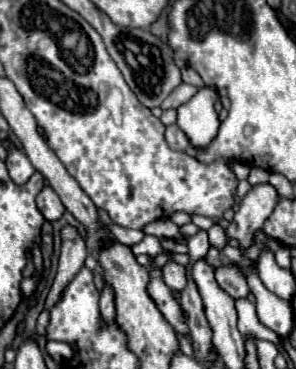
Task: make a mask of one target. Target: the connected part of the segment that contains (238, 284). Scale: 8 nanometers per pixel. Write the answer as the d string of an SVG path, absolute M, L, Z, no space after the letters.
M224 264L222 268L216 268L216 280L222 290L226 290L232 298L244 298L248 296L248 284L242 276L242 272L230 264Z

